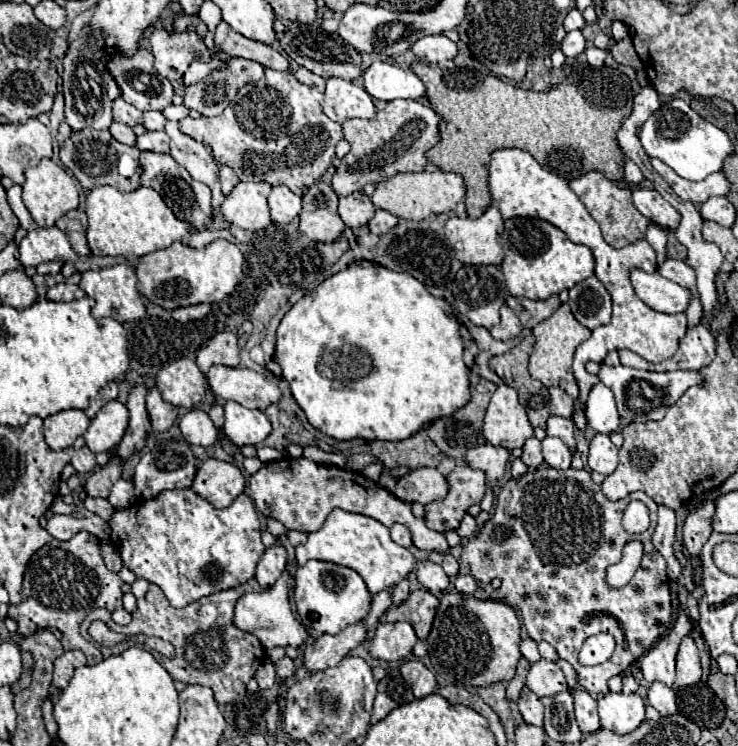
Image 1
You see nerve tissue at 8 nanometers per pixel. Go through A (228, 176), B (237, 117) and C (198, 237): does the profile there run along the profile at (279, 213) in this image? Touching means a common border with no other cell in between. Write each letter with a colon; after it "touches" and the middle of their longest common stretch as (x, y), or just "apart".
A: apart
B: touches (288, 188)
C: apart

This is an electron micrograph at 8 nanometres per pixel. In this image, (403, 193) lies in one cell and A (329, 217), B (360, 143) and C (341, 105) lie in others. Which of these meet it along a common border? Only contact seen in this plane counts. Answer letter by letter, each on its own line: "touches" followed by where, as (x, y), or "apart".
A: apart
B: touches (396, 174)
C: apart

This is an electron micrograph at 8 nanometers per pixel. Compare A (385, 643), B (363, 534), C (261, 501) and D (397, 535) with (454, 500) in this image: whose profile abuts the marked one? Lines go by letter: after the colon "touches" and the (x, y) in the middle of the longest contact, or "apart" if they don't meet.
A: apart
B: apart
C: touches (430, 527)
D: apart

